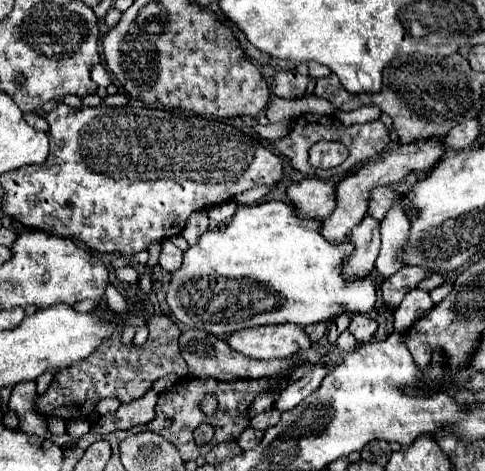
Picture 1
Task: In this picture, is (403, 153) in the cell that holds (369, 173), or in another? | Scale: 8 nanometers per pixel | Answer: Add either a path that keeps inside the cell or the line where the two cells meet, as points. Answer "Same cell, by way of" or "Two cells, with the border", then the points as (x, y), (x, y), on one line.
Same cell, by way of (388, 165)

